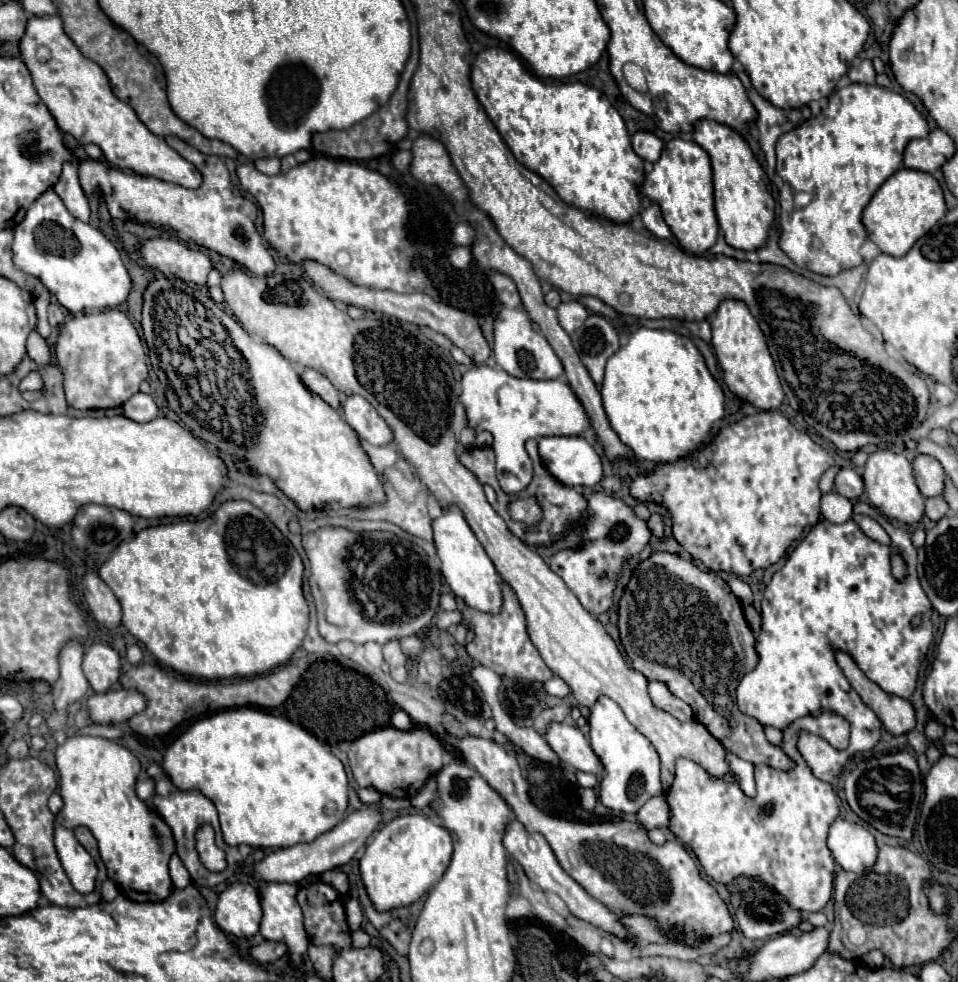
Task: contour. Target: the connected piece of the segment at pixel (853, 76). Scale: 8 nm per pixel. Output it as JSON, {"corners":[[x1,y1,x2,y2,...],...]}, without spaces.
{"corners":[[855,60,849,68,849,80,851,82,861,82,861,84,873,84,875,82,875,68,871,60]]}

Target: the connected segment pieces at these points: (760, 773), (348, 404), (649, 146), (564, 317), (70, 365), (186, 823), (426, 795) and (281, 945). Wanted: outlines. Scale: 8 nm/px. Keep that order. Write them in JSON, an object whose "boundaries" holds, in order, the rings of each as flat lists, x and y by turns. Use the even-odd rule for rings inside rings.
{"boundaries":[[[821,712,819,716,805,716,803,720,795,720,795,724,791,724,783,732,781,748,795,760,797,766,791,772,779,772,769,766,755,766,755,782,757,782,755,798,747,798,741,792,739,784,713,780,711,776,707,776,707,772,703,772,703,768,699,768,699,764,687,758,679,758,673,788,667,792,667,800,671,804,669,830,693,850,707,876,723,884,731,884,731,880,735,880,735,876,741,874,759,876,761,880,767,880,771,888,783,892,791,908,799,908,801,912,811,914,819,912,829,902,833,890,835,860,831,856,831,850,827,848,827,834,829,826,839,816,839,800,833,792,833,786,829,782,815,778,811,768,805,764,803,756,799,754,797,740,799,732,803,730,827,740,837,750,845,750,849,744,849,724,841,716,835,716,831,712]],[[363,396,345,398,343,400,343,416,345,416,347,424,367,444,387,446,393,442,393,430]],[[637,132,631,144,633,144,633,152,647,162,657,162,663,150,663,142,651,132]],[[575,300,559,304,557,314,559,314,559,324,565,328,567,334,573,334,587,320,587,316,589,316,587,308,583,304,575,302]],[[117,308,95,310,89,314,73,316,69,322,65,322,59,330,55,358,65,374,67,402,77,410,107,410,107,408,123,406,135,392,139,392,139,384,147,380,147,364,145,364,141,338,133,328,131,320]],[[171,790,169,796,159,796,159,794,155,794,155,796,151,798,151,804,153,804,153,808,157,810,157,814,171,826,171,830,173,830,173,834,175,834,175,840,177,840,177,854,179,854,179,858,183,860,185,868,187,868,189,874,191,874,191,880,193,880,197,886,211,888,211,886,217,886,217,884,225,882,225,880,231,876,231,868,233,868,233,866,239,866,239,864,244,862,249,854,251,854,251,847,249,846,240,845,238,847,231,847,224,842,219,818,217,818,217,808,215,808,215,804,213,804,207,796,203,796,199,790,187,790,187,792,185,792,185,790],[205,822,209,822,209,824,213,826,216,844,219,844,219,848,227,854,229,868,227,868,225,872,213,874,213,872,209,872,209,870,201,864,201,860,199,860,199,854,197,854,197,850,195,850,195,832,197,832,197,828,199,828,201,824,205,824]],[[431,778,431,780,417,792,417,796,411,798,411,806,413,806,413,808,427,808,433,798,435,798,435,778]],[[265,940,263,944,251,948,251,956,253,956,257,962,275,962,275,960,279,960,279,958,285,956,285,954,287,954,285,942]]]}

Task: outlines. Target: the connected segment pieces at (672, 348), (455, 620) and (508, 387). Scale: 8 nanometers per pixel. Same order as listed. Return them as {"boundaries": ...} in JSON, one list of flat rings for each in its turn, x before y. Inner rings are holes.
{"boundaries":[[[641,326,631,332,627,344,607,360,601,396,609,422,619,434,621,442,629,446,637,458,649,462,671,462,685,456,687,452,695,450,723,418,723,390,709,372,703,354,689,336,681,336,667,328,653,330]],[[443,610,443,612,439,612,437,614,437,628,441,630,441,632,445,632,451,624,459,624,461,622,461,612,459,610,453,610,453,612,447,612,447,610]],[[473,366,463,376,461,386,463,386,463,392,461,392,459,400,467,408,469,424,477,432,487,430,487,432,493,434,492,448,495,452,497,480,499,480,501,490,509,496,519,494,521,490,525,490,529,486,529,482,533,480,533,462,531,462,527,450,523,448,529,438,583,436,591,428,591,420,589,420,583,404,579,402,577,394,571,390,571,386,563,380,519,380,519,378,509,376,503,370,493,370,489,366,481,366,481,368]]]}

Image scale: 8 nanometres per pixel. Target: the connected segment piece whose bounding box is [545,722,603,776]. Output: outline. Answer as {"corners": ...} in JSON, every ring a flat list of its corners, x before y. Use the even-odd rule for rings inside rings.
{"corners":[[555,722,547,728,545,738,547,738,549,746,557,752,561,762,565,762,567,766,571,764,573,770,591,772,595,776,603,774,603,766,601,766,597,754,593,752,589,740,581,734,579,728,573,728,565,722,561,722,561,724]]}

